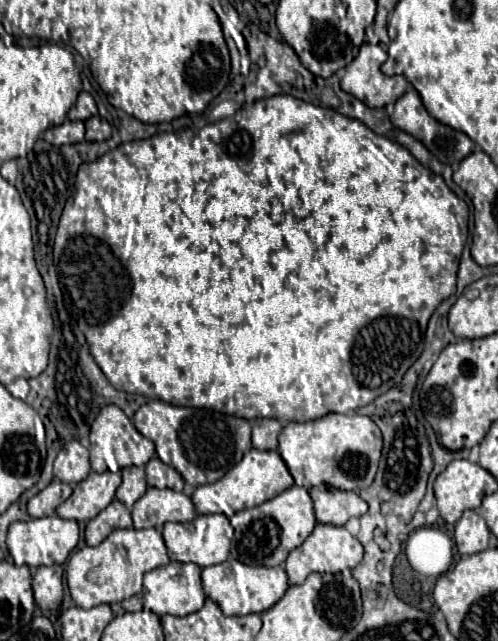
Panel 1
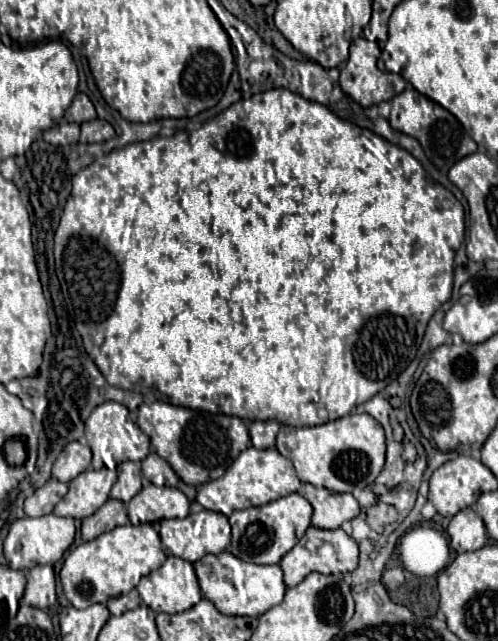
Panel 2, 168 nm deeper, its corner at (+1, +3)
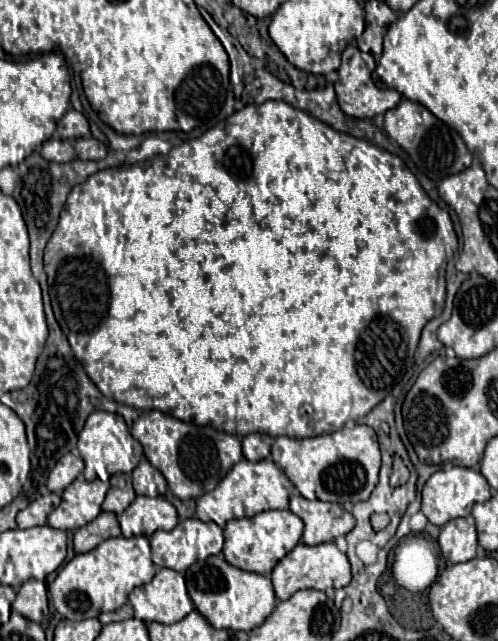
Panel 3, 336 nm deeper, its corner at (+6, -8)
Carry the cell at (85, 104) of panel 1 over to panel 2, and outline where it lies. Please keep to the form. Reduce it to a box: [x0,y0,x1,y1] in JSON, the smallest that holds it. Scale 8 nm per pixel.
[66,93,96,123]

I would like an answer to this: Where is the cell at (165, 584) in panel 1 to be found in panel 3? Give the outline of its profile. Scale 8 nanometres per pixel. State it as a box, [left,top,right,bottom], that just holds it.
[129,568,195,624]

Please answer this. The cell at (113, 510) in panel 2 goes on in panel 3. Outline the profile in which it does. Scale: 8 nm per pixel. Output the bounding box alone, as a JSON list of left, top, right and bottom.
[73,512,121,554]

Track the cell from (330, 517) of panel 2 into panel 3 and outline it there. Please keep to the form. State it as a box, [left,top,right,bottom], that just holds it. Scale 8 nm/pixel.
[289,496,355,546]

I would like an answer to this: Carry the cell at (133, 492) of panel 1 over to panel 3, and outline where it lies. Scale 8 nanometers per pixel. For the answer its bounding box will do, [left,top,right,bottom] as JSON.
[101,474,135,514]

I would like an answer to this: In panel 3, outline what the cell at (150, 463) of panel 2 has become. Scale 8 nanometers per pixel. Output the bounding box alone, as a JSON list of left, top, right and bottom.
[133,458,167,497]

